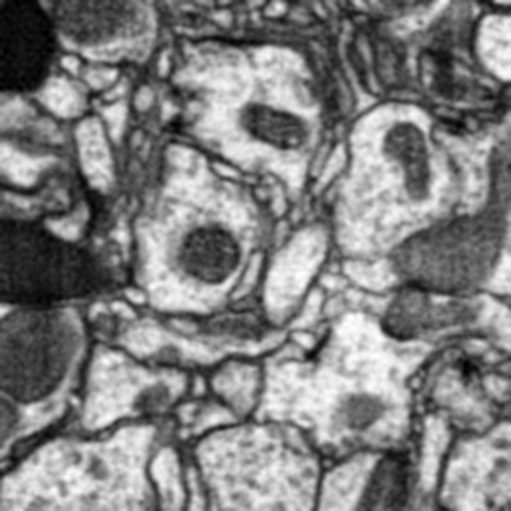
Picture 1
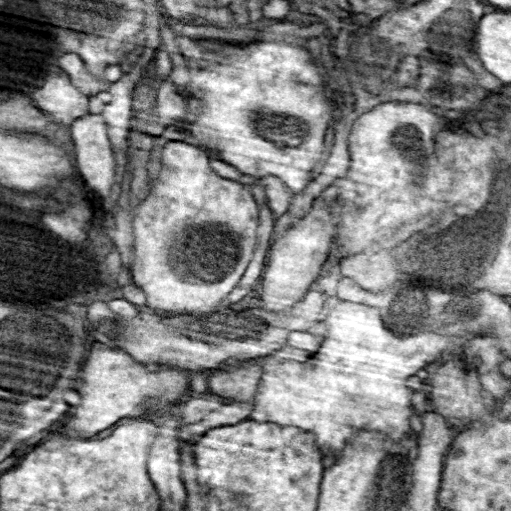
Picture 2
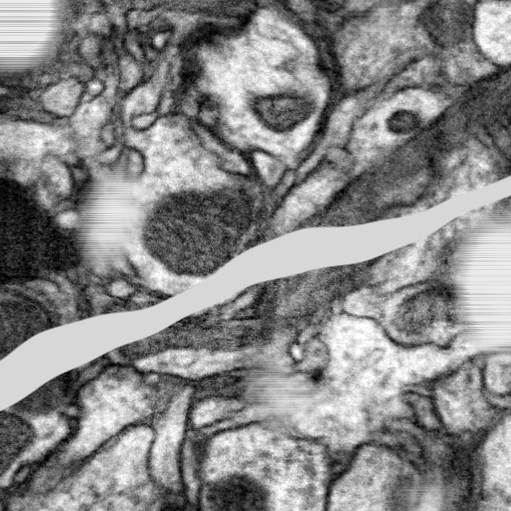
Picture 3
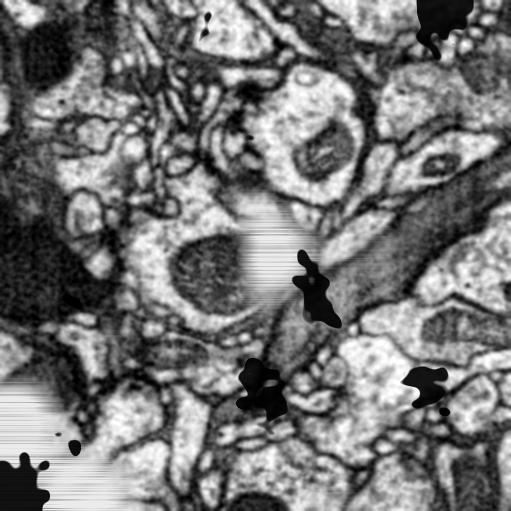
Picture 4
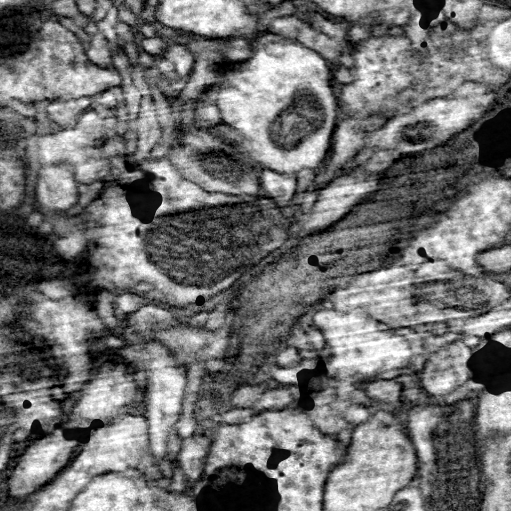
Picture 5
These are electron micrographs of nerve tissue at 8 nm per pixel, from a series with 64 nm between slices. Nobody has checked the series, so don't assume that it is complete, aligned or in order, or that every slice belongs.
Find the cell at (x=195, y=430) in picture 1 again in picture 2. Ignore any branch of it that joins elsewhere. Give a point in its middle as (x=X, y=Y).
(x=228, y=414)

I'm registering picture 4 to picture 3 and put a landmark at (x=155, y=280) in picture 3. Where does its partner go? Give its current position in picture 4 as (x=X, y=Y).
(x=184, y=319)

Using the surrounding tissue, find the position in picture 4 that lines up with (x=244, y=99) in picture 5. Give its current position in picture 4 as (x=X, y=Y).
(x=273, y=126)

